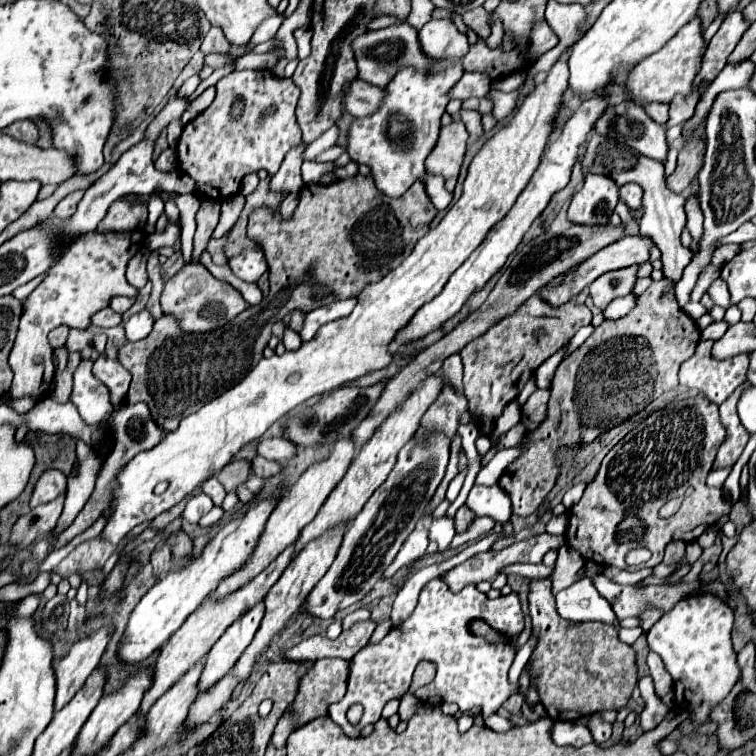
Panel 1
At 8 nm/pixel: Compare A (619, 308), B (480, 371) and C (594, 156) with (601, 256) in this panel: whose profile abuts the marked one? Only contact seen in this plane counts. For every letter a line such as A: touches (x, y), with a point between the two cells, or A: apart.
A: apart
B: touches (550, 305)
C: touches (650, 238)

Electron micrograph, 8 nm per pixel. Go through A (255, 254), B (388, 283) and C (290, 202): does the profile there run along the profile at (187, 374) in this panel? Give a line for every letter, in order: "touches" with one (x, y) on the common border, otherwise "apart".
A: touches (264, 255)
B: touches (396, 267)
C: touches (292, 211)

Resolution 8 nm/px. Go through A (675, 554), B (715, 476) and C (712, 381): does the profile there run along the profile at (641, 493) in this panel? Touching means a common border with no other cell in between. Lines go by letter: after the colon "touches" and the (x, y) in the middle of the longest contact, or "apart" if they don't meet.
A: touches (668, 543)
B: touches (706, 480)
C: touches (709, 398)

